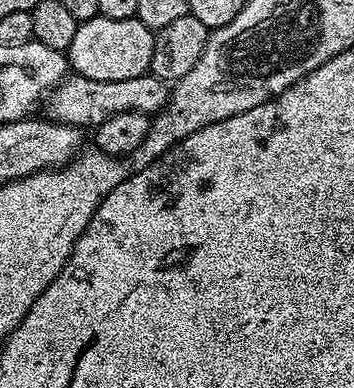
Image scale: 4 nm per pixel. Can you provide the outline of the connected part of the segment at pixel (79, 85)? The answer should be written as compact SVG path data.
M77 75L67 76L66 80L51 89L44 98L45 120L61 125L73 125L83 131L93 130L104 119L121 113L145 113L157 115L167 108L171 86L158 77L147 75L136 79L88 79Z

